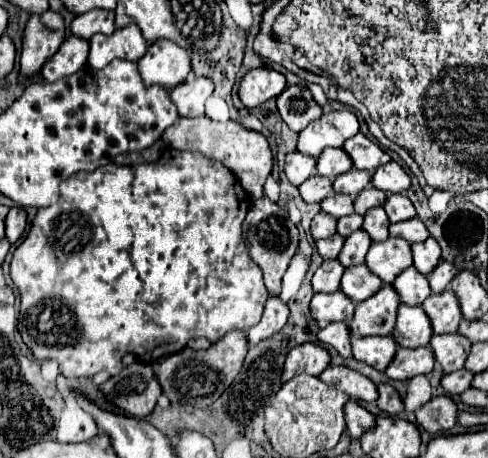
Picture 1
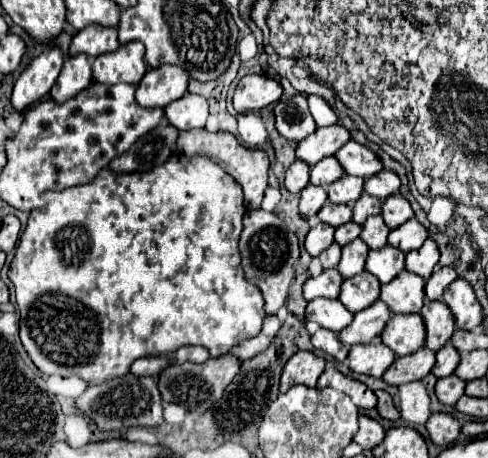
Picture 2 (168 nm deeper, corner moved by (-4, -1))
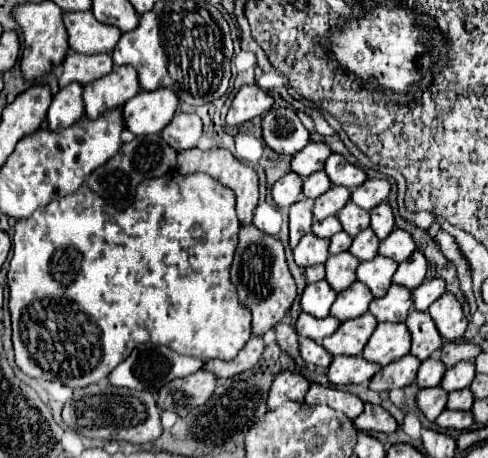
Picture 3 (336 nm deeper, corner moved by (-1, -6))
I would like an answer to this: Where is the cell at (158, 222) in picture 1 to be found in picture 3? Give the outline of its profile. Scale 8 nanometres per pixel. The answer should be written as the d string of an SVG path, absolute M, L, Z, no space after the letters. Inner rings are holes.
M171 171L159 179L145 179L137 187L135 201L119 211L109 205L103 197L95 195L87 185L81 185L75 193L55 199L53 203L39 207L31 217L19 219L15 225L13 235L13 257L9 261L9 309L11 309L11 323L13 323L13 349L15 349L15 363L21 371L33 379L47 379L47 381L61 381L73 389L85 388L91 384L99 383L101 379L109 377L109 373L127 359L127 355L143 345L167 345L169 349L191 355L207 363L209 359L233 359L251 337L251 311L243 307L237 299L235 285L229 279L231 259L237 247L237 233L239 233L239 219L235 215L235 193L221 183L215 183L209 175L195 173L195 175L181 175L179 171Z

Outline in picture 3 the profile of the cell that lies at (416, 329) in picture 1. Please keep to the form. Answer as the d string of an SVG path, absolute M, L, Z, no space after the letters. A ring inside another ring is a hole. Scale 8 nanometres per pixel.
M379 323L363 349L363 359L387 365L411 351L411 333L405 323Z

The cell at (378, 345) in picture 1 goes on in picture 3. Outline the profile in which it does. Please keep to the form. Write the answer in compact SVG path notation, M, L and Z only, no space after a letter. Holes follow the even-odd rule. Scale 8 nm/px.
M347 355L347 357L333 357L333 363L329 365L327 377L333 385L345 385L345 383L367 383L381 365L365 361L359 355Z

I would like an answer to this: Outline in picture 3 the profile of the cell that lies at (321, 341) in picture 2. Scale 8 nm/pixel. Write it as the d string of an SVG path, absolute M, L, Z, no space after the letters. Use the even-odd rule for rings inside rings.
M305 339L301 343L301 357L309 365L317 365L317 367L325 367L325 369L331 365L331 359L333 359L331 353L313 339Z

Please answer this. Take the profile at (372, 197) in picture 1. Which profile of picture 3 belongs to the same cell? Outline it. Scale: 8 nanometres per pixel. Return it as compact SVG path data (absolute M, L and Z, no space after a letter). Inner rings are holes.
M347 203L339 213L337 213L343 231L349 233L351 237L355 237L359 231L367 229L371 223L371 215L369 211L363 211L361 207L355 207L355 203Z

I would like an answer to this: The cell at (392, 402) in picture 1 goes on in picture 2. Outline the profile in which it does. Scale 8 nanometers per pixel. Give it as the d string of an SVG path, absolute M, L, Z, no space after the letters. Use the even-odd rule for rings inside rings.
M376 390L376 398L378 398L378 404L376 404L376 410L382 418L386 420L398 420L400 418L400 412L396 410L394 402L392 402L392 396L384 390Z

